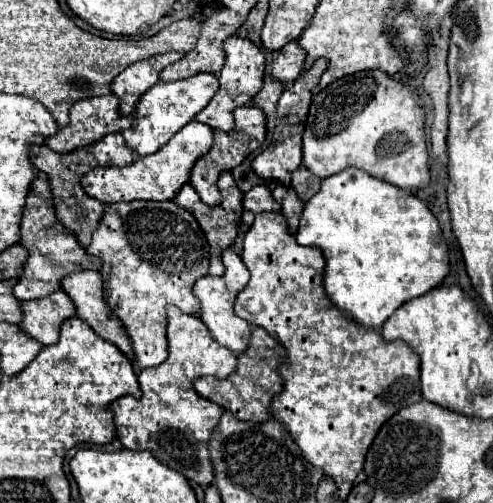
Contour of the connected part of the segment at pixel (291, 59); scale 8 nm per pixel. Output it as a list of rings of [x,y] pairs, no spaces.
[[[295,41],[287,43],[273,59],[271,65],[273,79],[291,85],[293,79],[297,79],[297,75],[303,71],[303,61],[305,61],[305,51],[301,51],[301,47],[297,47]]]

